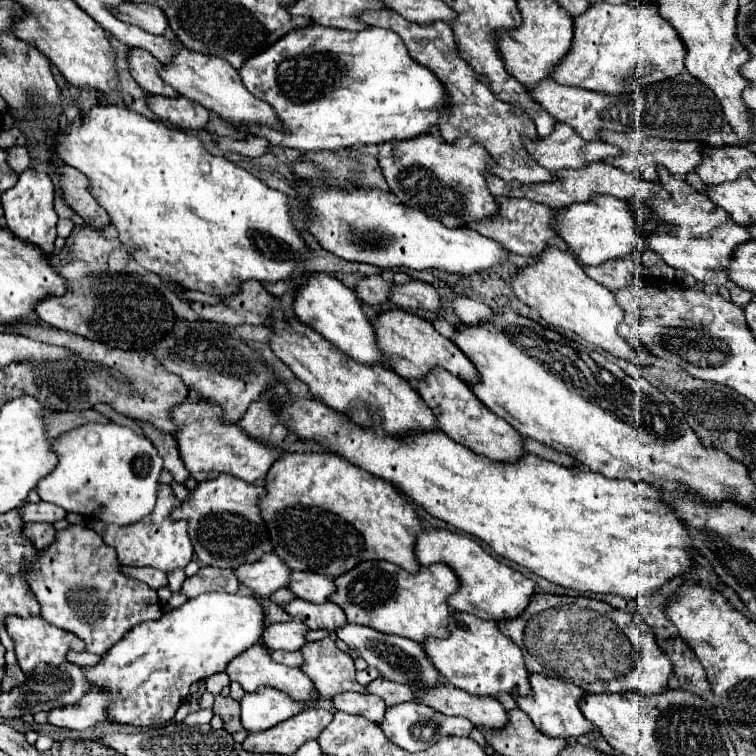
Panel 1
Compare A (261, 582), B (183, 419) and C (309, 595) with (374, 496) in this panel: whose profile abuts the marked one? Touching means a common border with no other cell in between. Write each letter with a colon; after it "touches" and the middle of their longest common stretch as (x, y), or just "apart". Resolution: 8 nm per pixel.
A: touches (283, 560)
B: touches (273, 464)
C: touches (314, 572)

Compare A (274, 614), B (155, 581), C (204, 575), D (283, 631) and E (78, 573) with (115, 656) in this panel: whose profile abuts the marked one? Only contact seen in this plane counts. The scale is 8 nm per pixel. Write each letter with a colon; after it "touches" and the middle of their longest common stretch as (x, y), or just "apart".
A: touches (264, 609)
B: apart
C: touches (216, 591)
D: touches (262, 632)
E: touches (130, 631)

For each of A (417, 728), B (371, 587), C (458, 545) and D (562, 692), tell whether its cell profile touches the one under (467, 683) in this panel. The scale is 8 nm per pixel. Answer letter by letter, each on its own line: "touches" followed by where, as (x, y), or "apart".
A: apart
B: touches (440, 637)
C: touches (476, 616)
D: touches (531, 689)

